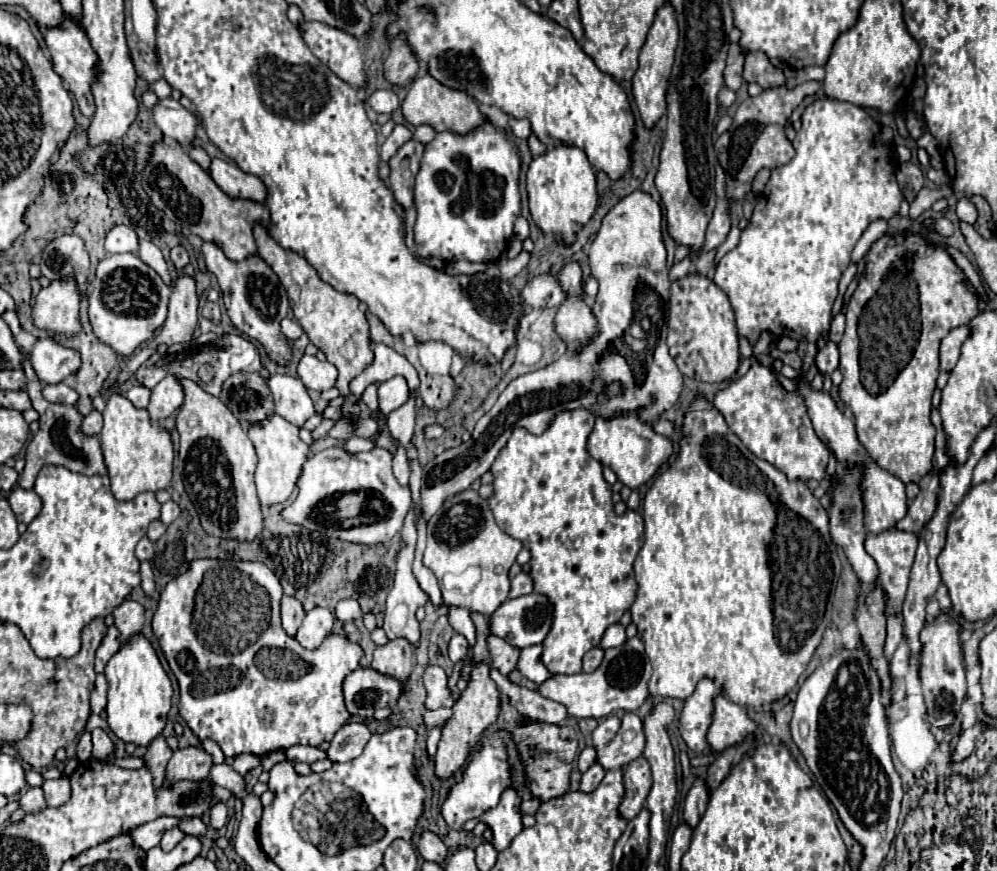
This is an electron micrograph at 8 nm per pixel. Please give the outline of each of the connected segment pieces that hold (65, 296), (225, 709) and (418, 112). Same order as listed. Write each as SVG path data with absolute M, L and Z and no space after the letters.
M53 281L41 289L33 307L33 321L41 329L57 333L77 333L79 327L79 293L71 281Z
M197 559L189 571L173 579L159 595L153 633L179 681L179 713L201 741L213 739L225 757L241 753L265 755L293 745L331 741L351 717L343 705L343 679L359 667L363 649L345 637L329 635L319 649L307 651L289 637L279 619L281 583L263 563Z
M431 75L417 77L411 83L407 99L403 101L401 107L403 107L403 117L411 125L427 123L427 125L435 127L435 131L455 131L455 133L463 135L485 121L485 115L479 113L479 107L475 105L475 101L467 93L447 89L447 85L439 85L439 81L435 81Z

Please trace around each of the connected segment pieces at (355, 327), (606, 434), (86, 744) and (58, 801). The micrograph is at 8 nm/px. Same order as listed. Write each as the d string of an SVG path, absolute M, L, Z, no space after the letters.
M255 225L253 233L255 233L255 241L257 241L257 253L277 273L281 285L285 287L285 291L289 295L289 303L295 313L295 319L299 321L303 331L309 335L311 343L317 349L321 349L327 355L327 361L333 363L339 371L335 387L345 397L345 401L341 405L343 417L351 417L351 419L369 417L371 415L369 407L359 397L355 397L349 389L349 383L359 373L363 373L363 369L367 369L367 365L371 365L371 361L373 361L369 325L367 325L365 315L359 311L359 301L353 295L339 293L329 283L321 281L319 275L315 273L315 269L301 255L287 251L279 243L275 243L269 237L269 233L265 231L265 227Z
M635 413L619 415L613 419L597 417L595 429L589 435L587 447L589 447L589 453L597 461L601 461L603 465L609 465L615 471L617 479L631 489L647 483L657 473L657 469L669 459L669 455L673 451L669 439L663 435L657 435L651 429L651 425L639 421L639 417Z
M85 731L85 733L79 737L77 757L79 757L79 761L89 761L89 759L91 759L91 733L89 733L89 731Z
M69 777L45 780L43 783L43 793L45 793L45 801L47 801L49 807L63 805L63 801L67 801L71 796Z

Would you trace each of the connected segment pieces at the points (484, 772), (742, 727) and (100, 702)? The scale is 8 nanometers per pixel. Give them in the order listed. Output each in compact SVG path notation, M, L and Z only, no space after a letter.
M497 731L495 735L491 735L481 743L481 747L471 755L469 763L465 765L461 773L461 781L457 781L451 787L449 795L441 805L441 815L451 829L461 829L465 821L481 817L485 811L489 811L499 803L499 795L503 793L505 787L511 785L513 755L517 755L515 743L503 731Z
M717 695L713 721L711 721L711 727L707 731L709 745L717 753L721 753L725 747L729 747L733 743L739 743L751 731L759 733L759 743L761 743L763 741L761 739L761 729L751 721L751 717L747 715L747 709L731 703L723 695Z
M99 673L95 689L91 693L91 711L99 715L105 709L105 705L107 705L107 679L105 673Z

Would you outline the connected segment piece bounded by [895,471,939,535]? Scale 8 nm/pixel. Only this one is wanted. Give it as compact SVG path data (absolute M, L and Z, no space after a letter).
M931 471L919 481L921 493L909 505L907 515L895 525L899 531L911 532L919 535L923 525L933 517L937 505L937 491L939 491L939 473Z

